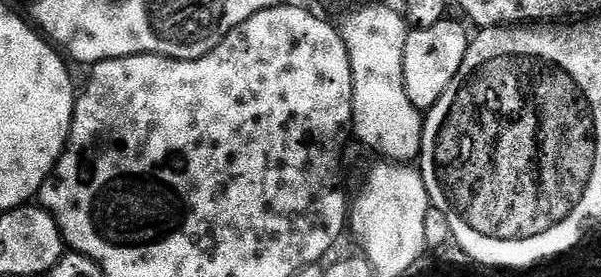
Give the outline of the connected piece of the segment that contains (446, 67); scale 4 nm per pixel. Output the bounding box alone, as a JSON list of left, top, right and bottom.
[404,19,471,110]

